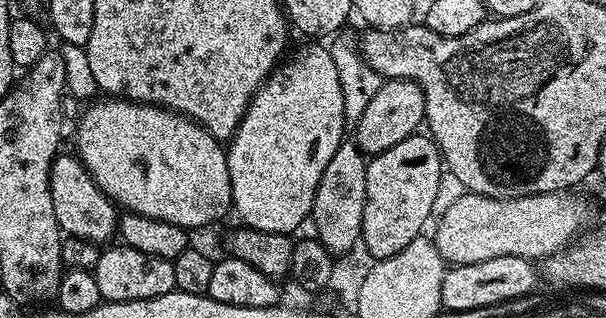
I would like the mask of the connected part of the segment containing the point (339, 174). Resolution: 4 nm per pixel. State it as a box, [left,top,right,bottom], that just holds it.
[312,142,367,254]

